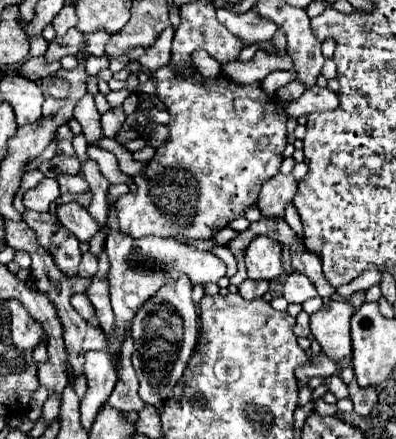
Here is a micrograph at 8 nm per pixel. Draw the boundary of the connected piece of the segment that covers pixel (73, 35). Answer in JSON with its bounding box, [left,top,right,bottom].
[45,28,109,62]

